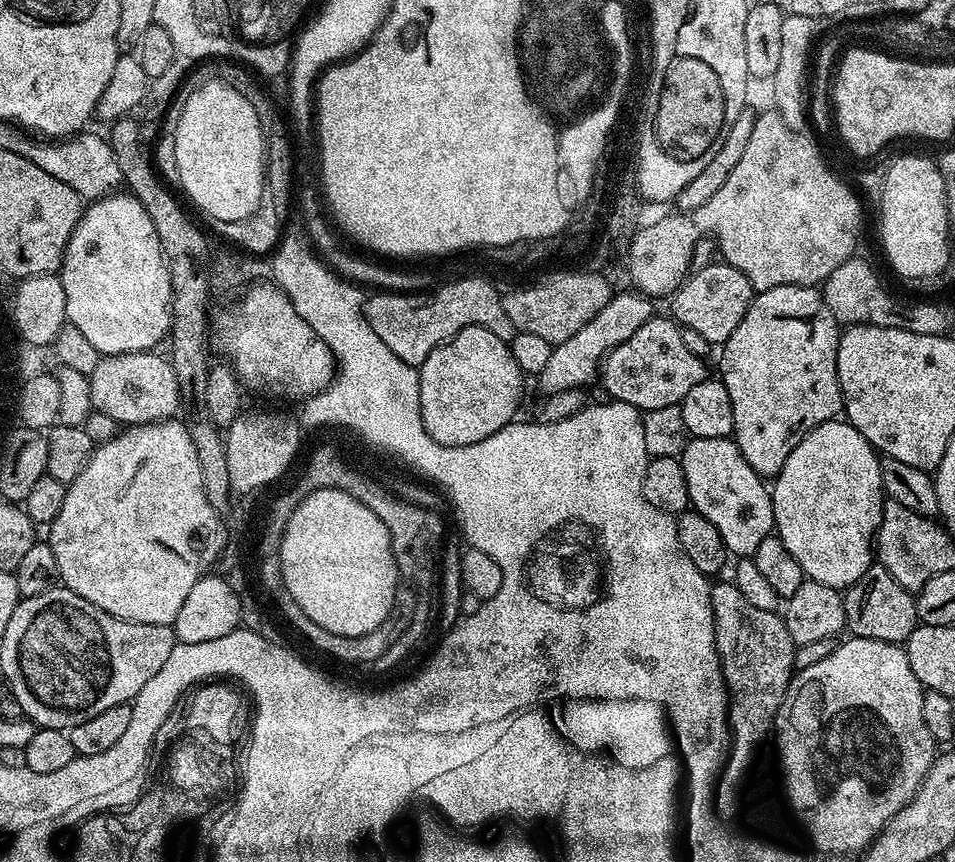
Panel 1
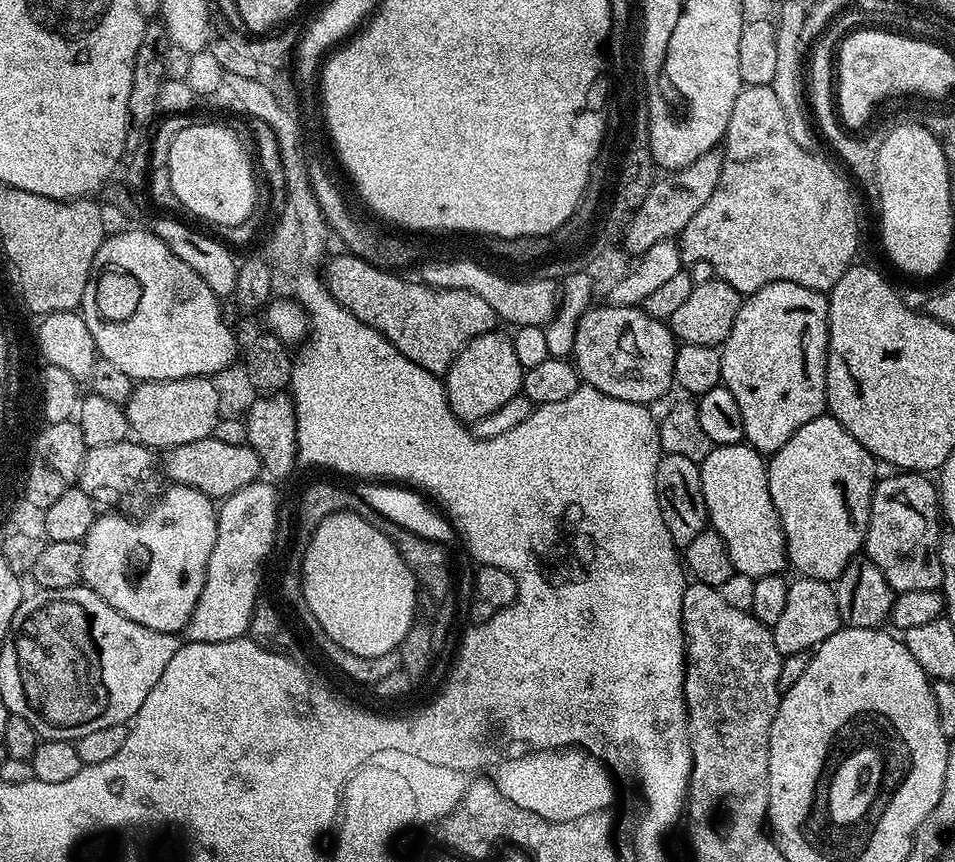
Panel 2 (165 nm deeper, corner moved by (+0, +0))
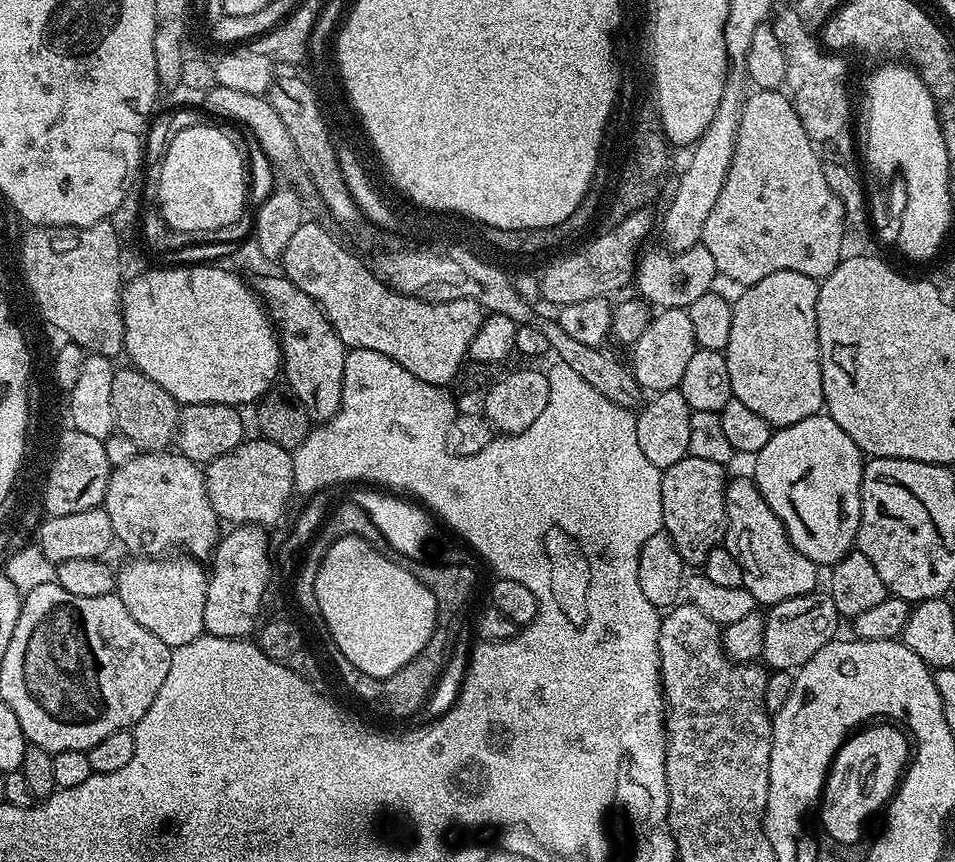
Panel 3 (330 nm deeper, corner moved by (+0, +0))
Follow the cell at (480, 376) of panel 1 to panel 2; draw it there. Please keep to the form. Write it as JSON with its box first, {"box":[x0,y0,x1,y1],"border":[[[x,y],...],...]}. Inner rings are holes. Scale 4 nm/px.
{"box":[443,330,526,422],"border":[[[497,330],[475,336],[456,355],[448,371],[443,373],[448,405],[462,422],[475,422],[486,418],[486,414],[494,414],[498,406],[506,406],[510,398],[521,395],[526,369],[520,365],[515,356],[511,339],[507,335],[503,336],[502,332]]]}

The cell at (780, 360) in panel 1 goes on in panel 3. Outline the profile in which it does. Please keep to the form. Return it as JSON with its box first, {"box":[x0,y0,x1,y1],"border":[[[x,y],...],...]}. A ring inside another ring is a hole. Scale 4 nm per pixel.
{"box":[724,270,824,430],"border":[[[778,270],[770,278],[745,287],[740,297],[735,297],[730,322],[730,342],[724,348],[726,370],[730,370],[730,386],[735,400],[754,410],[758,418],[766,418],[773,429],[782,430],[791,424],[800,424],[802,418],[817,415],[824,408],[822,366],[818,346],[818,290],[820,285],[806,274],[794,270]]]}

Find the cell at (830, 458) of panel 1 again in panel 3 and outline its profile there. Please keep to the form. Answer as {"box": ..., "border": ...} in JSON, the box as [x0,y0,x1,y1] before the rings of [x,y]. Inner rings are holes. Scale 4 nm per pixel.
{"box":[754,414,866,566],"border":[[[817,414],[802,418],[800,424],[791,424],[782,430],[773,431],[770,442],[762,446],[755,460],[754,479],[762,498],[766,498],[770,510],[778,514],[778,518],[784,523],[784,529],[788,531],[790,542],[794,542],[799,552],[806,554],[806,558],[810,558],[818,566],[831,566],[853,551],[866,460],[863,455],[858,454],[855,442],[832,423],[831,416]]]}

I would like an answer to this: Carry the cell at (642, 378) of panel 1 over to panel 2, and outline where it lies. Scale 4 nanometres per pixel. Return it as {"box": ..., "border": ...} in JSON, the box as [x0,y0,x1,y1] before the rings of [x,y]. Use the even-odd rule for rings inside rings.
{"box":[571,302,678,406],"border":[[[611,302],[605,303],[605,308],[593,306],[588,309],[586,314],[582,314],[582,318],[578,322],[578,328],[574,334],[574,350],[572,351],[571,359],[576,365],[577,372],[580,373],[581,381],[587,387],[594,390],[602,390],[602,394],[610,394],[610,398],[622,398],[622,402],[634,402],[635,404],[642,404],[645,406],[655,405],[655,400],[660,400],[668,392],[668,387],[673,387],[676,375],[674,374],[674,358],[676,357],[676,350],[678,341],[672,334],[671,327],[663,320],[655,320],[652,316],[647,316],[644,313],[643,307],[640,306],[625,306],[623,304],[614,304]]]}

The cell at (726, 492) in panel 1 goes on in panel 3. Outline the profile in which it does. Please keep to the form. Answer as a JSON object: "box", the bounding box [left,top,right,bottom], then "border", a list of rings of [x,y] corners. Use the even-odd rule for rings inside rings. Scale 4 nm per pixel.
{"box":[723,479,818,606],"border":[[[755,479],[728,480],[726,514],[728,528],[724,532],[723,547],[728,548],[738,561],[738,566],[742,566],[743,587],[750,590],[757,605],[771,606],[786,602],[786,598],[798,598],[817,591],[818,565],[799,552],[794,542],[790,542],[784,523],[778,514],[774,514],[774,510],[770,510],[766,498],[762,498]]]}

